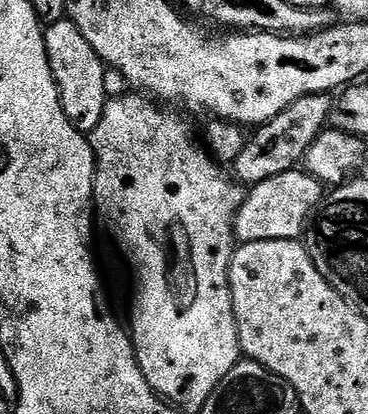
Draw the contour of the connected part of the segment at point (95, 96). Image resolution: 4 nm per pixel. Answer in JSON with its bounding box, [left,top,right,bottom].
[44,17,110,133]

